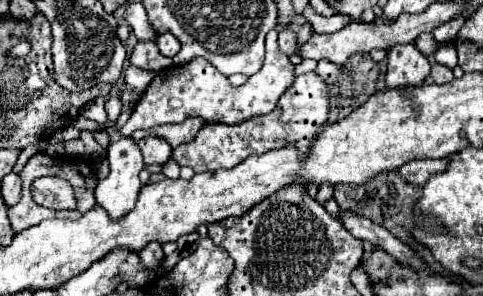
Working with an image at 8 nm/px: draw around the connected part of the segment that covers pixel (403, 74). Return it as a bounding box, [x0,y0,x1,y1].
[387,44,429,86]

